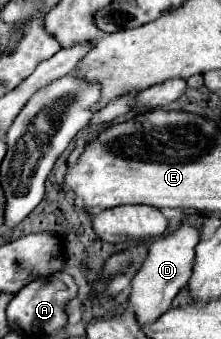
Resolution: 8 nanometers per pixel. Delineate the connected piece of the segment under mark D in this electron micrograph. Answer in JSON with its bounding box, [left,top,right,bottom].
[127,225,199,323]

